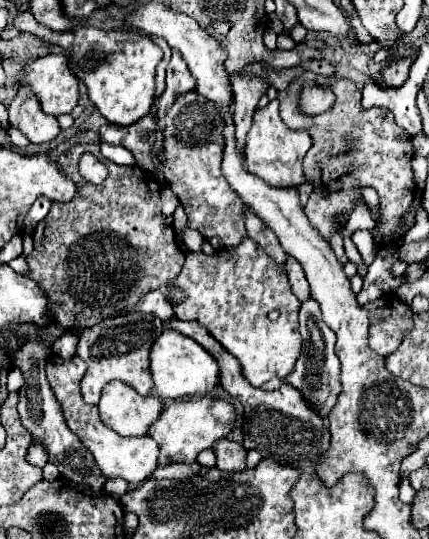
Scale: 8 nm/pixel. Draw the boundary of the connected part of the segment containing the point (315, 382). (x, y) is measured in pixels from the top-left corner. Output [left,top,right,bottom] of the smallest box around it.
[284,298,342,418]

